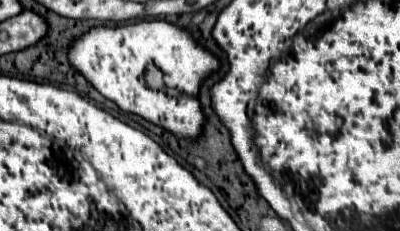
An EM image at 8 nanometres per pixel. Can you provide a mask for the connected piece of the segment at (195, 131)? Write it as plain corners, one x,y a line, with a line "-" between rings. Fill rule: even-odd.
151,20
151,22
135,22
135,24
127,24
127,26
115,26
115,28
91,28
87,34
83,34
81,38
77,38
69,50
69,60
71,64
109,100
113,100
121,110
125,112
133,112
139,114
141,118
173,132
179,138
197,138
203,130
205,124
205,116
201,112
199,100
197,100
197,90
201,80
211,72
219,68
219,60
215,56
211,56
209,52
203,50
203,46
199,46
189,32
163,22
163,20
-
155,64
161,72
163,72
163,88
161,90
153,90
147,80
145,80
145,72
147,66

